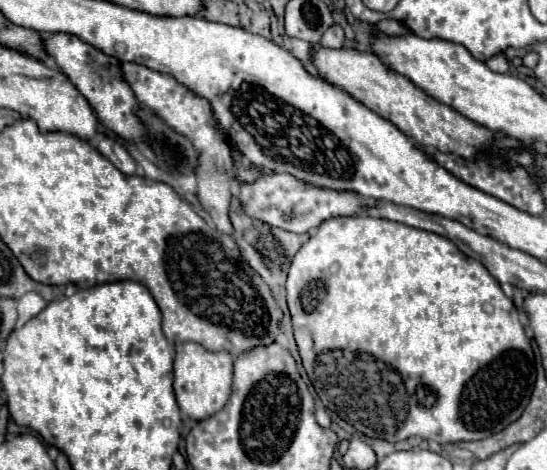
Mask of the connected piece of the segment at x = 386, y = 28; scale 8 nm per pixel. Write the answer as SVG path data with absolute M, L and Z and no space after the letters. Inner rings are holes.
M382 20L382 22L376 24L376 30L384 32L384 34L388 34L388 36L394 36L394 34L406 34L406 32L408 32L408 28L402 26L402 24L396 22L396 20Z

